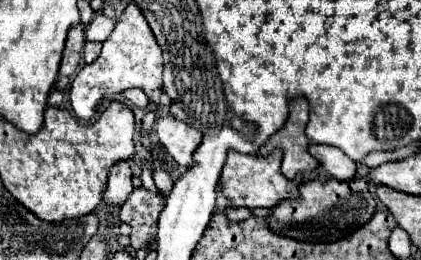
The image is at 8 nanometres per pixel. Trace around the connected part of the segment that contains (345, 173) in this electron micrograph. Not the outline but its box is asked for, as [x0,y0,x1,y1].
[308,143,356,181]

